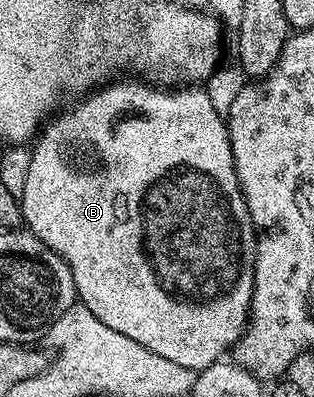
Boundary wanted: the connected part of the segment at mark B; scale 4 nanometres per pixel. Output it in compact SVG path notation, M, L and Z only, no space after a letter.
M122 78L83 95L75 103L79 103L75 108L68 109L63 116L55 115L43 123L32 144L28 178L25 179L21 198L25 227L36 238L40 238L40 242L56 250L60 258L64 258L68 270L72 270L77 299L84 307L92 310L92 314L96 314L96 318L100 318L104 326L117 330L119 334L125 334L127 338L132 338L132 342L140 342L140 346L148 346L152 354L160 354L160 358L169 358L179 366L188 366L195 370L221 361L242 337L250 315L256 247L254 224L250 220L246 199L236 178L230 135L227 134L223 113L218 113L213 98L202 88L205 87L178 86L174 88L175 92L169 92L171 89L166 86L155 86L138 78Z

